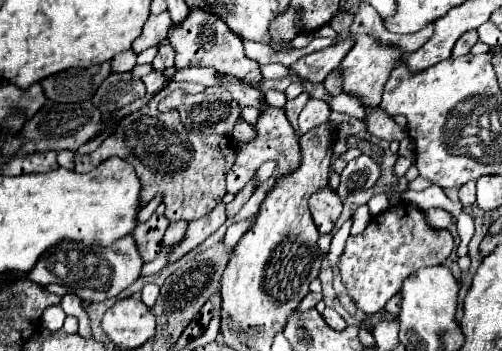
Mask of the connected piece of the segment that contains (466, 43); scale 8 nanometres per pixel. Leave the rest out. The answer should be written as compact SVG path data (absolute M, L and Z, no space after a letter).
M476 31L464 33L464 35L456 41L456 45L454 45L454 49L452 49L452 57L462 57L462 55L470 53L470 49L472 49L472 45L474 45L476 41L478 41L478 33L476 33Z

